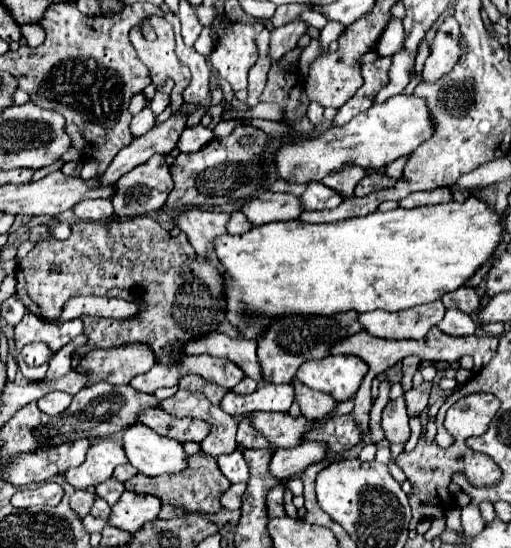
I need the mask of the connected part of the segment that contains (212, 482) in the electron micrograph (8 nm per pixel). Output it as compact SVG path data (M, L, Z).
M198 452L194 456L188 458L188 468L182 474L168 474L168 476L158 476L158 478L148 478L144 474L134 476L132 480L124 482L126 490L132 492L140 492L140 494L152 494L156 498L160 498L162 504L172 504L172 506L182 506L188 512L196 512L196 514L214 514L220 512L222 504L220 504L220 496L228 490L230 482L222 476L216 458Z

